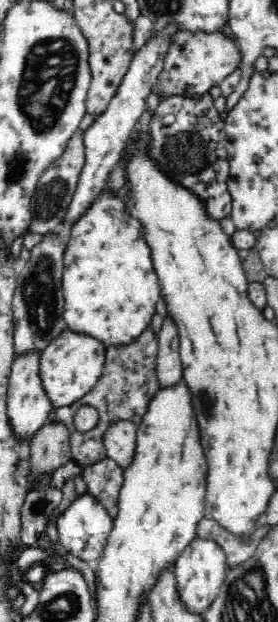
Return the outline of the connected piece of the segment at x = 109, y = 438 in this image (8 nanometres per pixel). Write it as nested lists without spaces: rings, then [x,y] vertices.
[[[114,420],[103,433],[106,455],[124,468],[131,462],[136,449],[136,424],[127,420]]]

